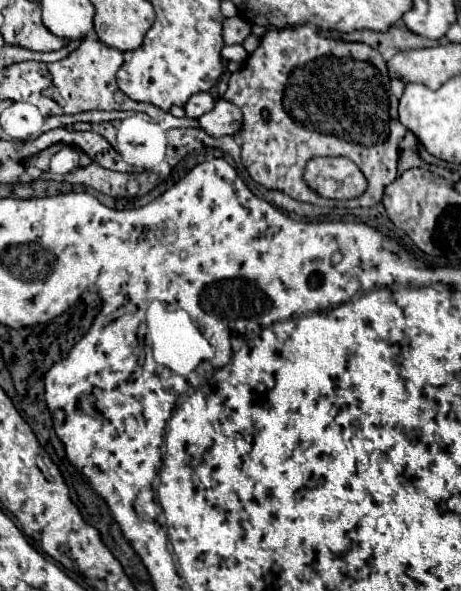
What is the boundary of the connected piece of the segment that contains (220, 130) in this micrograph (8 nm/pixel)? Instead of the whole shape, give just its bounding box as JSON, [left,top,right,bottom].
[198,100,242,136]

